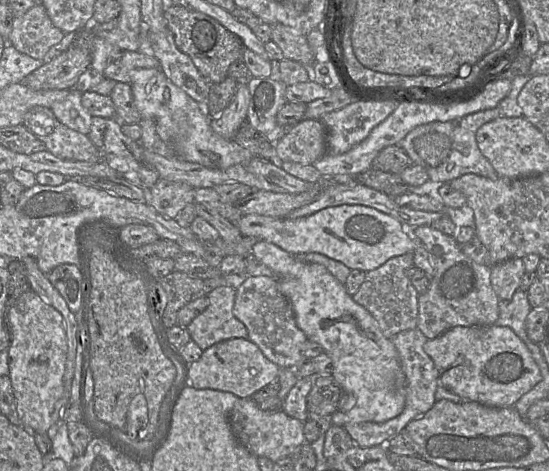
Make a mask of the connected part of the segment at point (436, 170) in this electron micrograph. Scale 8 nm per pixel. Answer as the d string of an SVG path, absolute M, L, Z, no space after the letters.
M497 106L466 115L455 125L452 121L422 124L410 131L399 145L409 155L412 165L420 165L427 171L432 183L450 182L465 174L476 174L496 180L499 175L489 160L480 152L476 132L482 125L499 117L501 117L501 111Z

